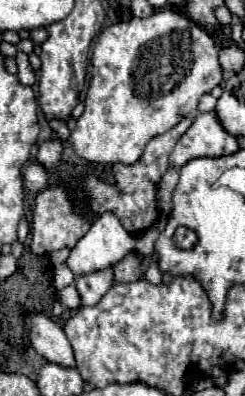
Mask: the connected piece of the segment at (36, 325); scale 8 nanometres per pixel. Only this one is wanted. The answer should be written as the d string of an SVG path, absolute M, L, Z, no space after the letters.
M40 313L28 315L26 325L30 327L30 341L32 347L36 347L38 355L62 367L76 367L72 345L60 325Z

